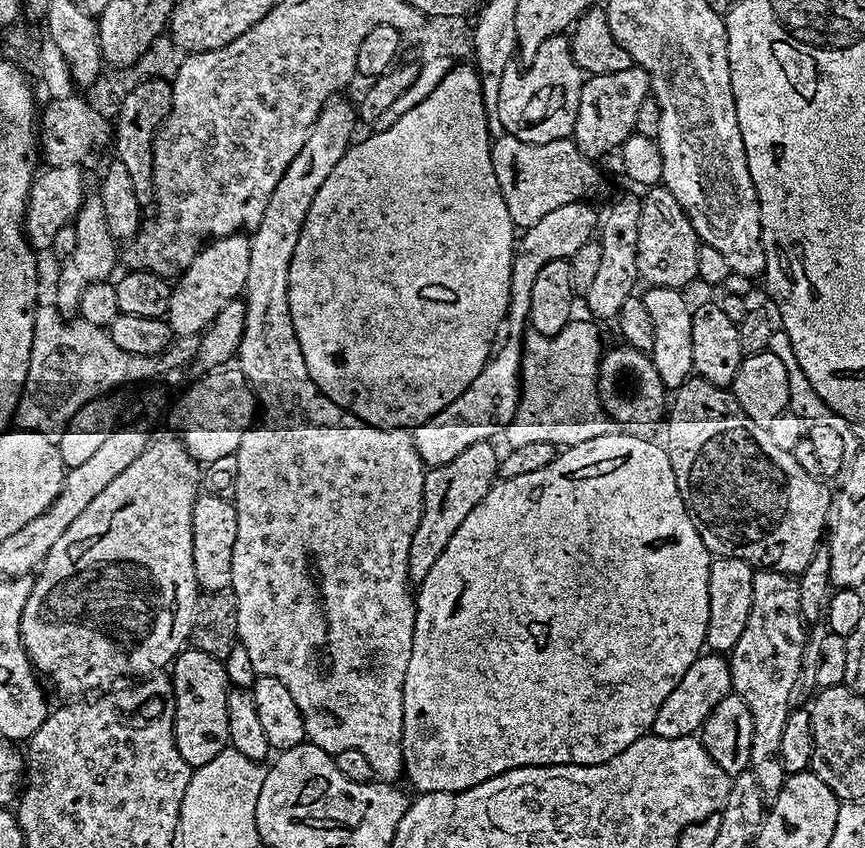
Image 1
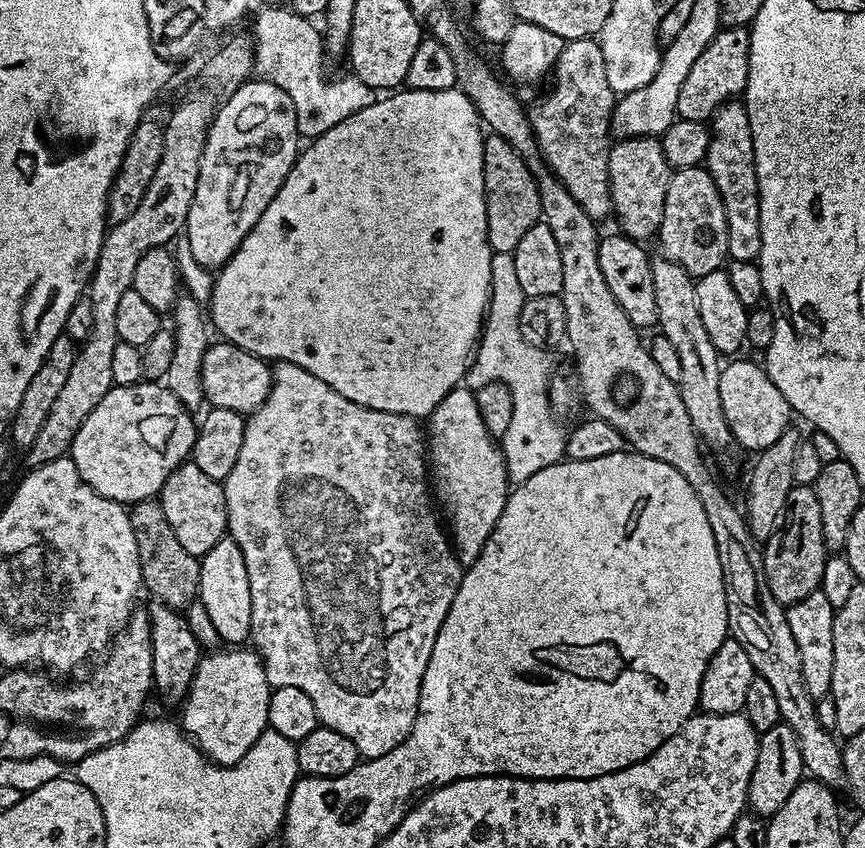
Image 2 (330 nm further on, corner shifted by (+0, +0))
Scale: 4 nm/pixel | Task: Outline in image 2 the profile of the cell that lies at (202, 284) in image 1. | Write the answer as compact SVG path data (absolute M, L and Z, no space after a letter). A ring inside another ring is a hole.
M249 78L217 107L202 150L198 186L186 225L186 239L195 261L209 270L223 268L270 206L301 151L294 103L278 86Z

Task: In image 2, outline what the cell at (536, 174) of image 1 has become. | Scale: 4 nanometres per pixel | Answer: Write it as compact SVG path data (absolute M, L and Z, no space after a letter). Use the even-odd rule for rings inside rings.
M488 134L484 137L482 150L482 178L484 179L484 197L486 198L486 234L493 252L515 252L518 242L535 224L541 223L540 188L532 172L528 169L528 162L523 160L519 152L515 152L501 136Z

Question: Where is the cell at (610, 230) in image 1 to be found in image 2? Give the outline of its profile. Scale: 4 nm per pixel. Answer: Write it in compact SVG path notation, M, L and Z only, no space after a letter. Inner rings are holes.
M626 136L617 139L608 150L608 177L612 183L612 216L620 223L619 231L637 242L648 242L660 231L666 190L673 169L668 167L659 139L654 136Z

